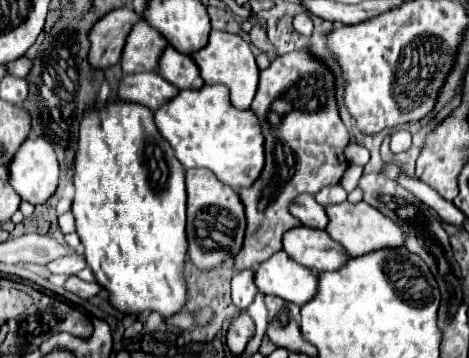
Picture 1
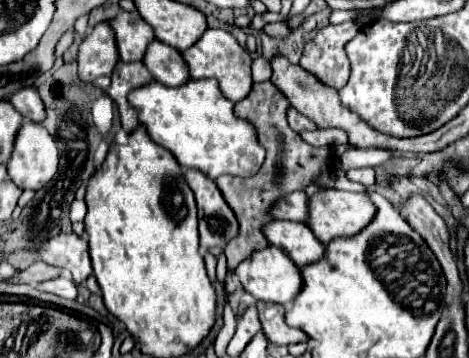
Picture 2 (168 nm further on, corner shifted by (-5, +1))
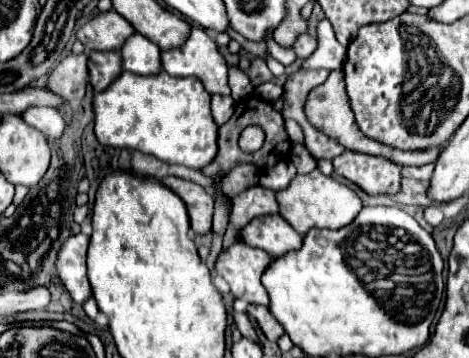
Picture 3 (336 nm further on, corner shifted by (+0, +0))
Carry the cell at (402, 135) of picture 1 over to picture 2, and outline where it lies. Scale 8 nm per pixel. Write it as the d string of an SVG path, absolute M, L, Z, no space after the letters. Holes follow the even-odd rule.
M350 149L346 151L340 159L338 159L338 167L348 171L348 169L362 169L362 167L376 167L380 163L384 163L386 159L390 159L394 153L390 151L380 151L380 149L370 149L370 151L358 151L358 149Z

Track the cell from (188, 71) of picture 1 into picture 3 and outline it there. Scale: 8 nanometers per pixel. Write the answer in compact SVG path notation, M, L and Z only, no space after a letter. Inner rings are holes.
M133 34L121 50L123 68L135 74L159 74L163 70L161 50L143 34Z

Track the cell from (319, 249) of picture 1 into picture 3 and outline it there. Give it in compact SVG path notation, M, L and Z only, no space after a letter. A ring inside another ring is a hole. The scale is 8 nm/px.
M259 216L241 228L241 236L245 244L265 250L271 258L281 258L303 244L303 236L281 216Z

